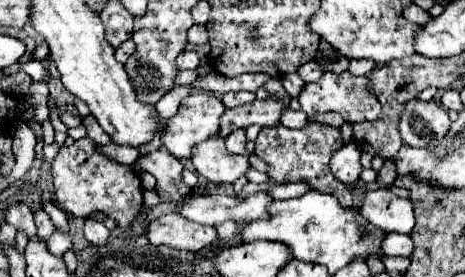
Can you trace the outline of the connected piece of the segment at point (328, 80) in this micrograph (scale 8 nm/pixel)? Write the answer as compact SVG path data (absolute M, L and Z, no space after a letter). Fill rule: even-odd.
M348 70L342 74L326 72L318 82L306 84L302 88L302 92L298 94L300 110L306 112L310 118L312 118L312 114L338 112L350 124L364 122L364 120L376 120L380 116L382 107L380 104L376 104L376 96L372 96L372 92L368 92L368 88L364 88L364 84L368 84L366 76L352 76Z

